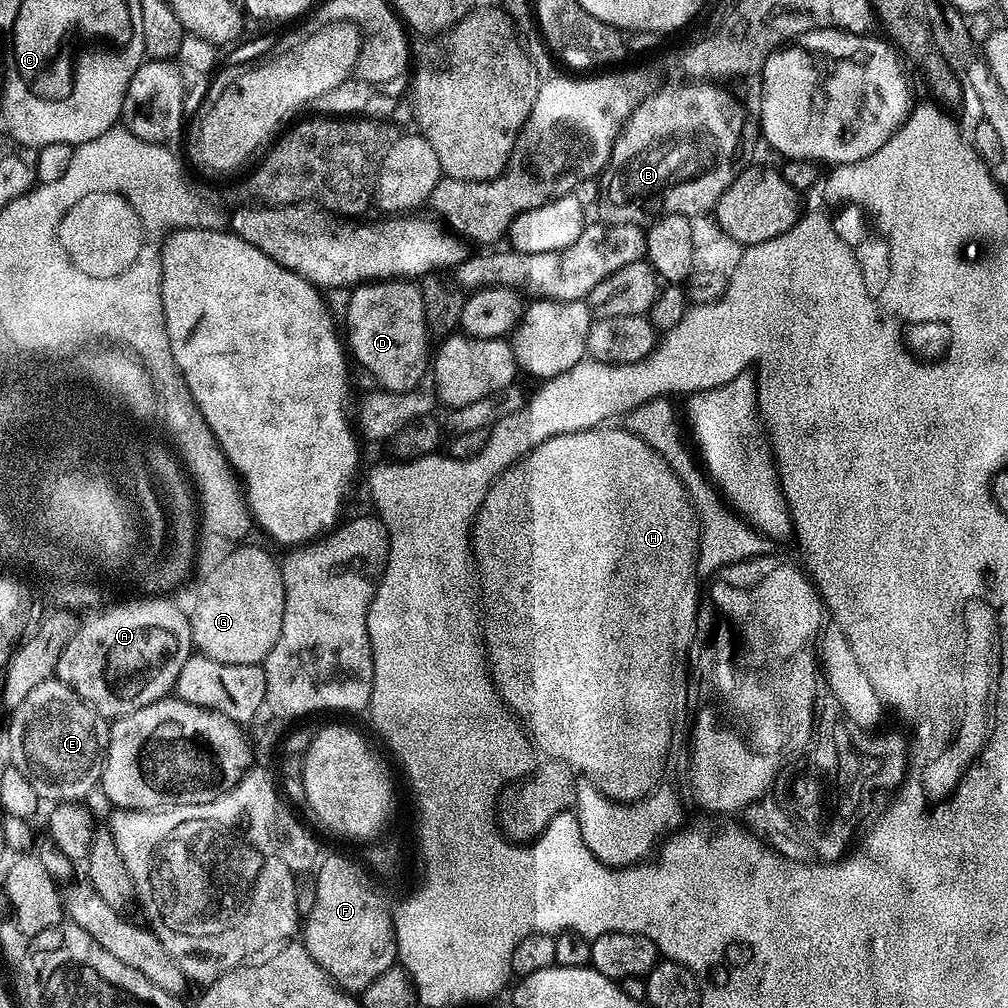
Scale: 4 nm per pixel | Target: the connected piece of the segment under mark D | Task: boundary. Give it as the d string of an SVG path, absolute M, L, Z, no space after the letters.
M383 278L371 282L361 282L351 289L352 297L348 300L348 309L344 320L348 323L346 344L350 356L356 360L377 380L379 387L386 392L411 392L421 387L420 379L426 376L430 368L430 333L426 322L426 310L422 310L422 294L419 283L408 278Z

